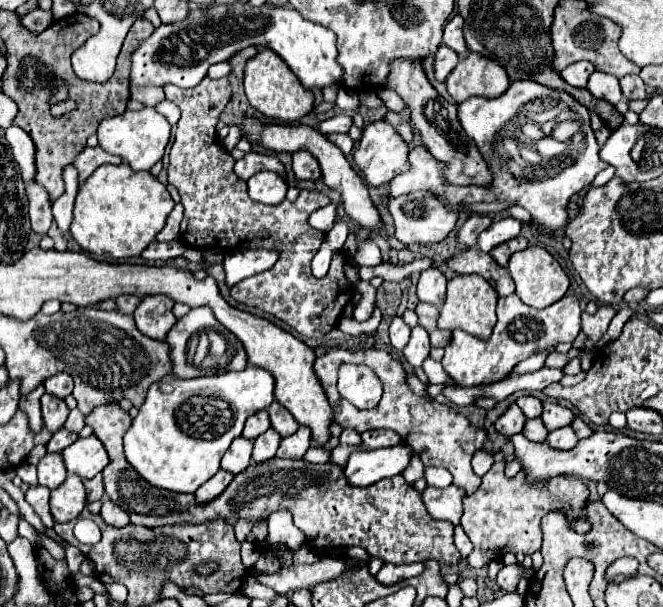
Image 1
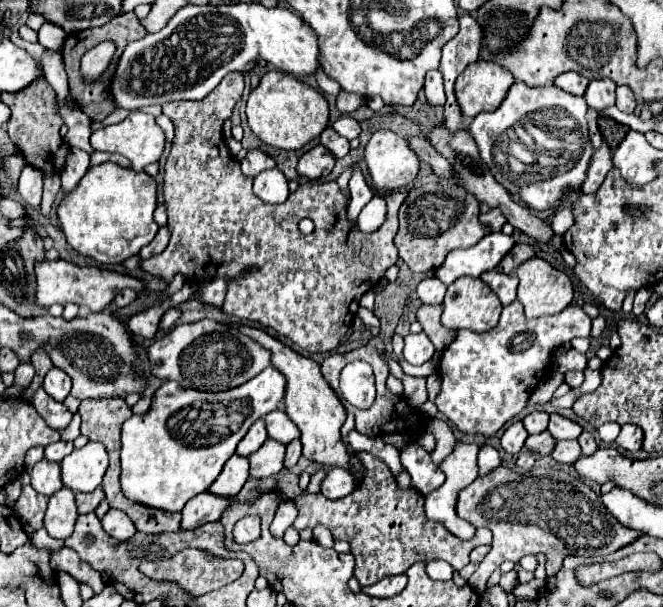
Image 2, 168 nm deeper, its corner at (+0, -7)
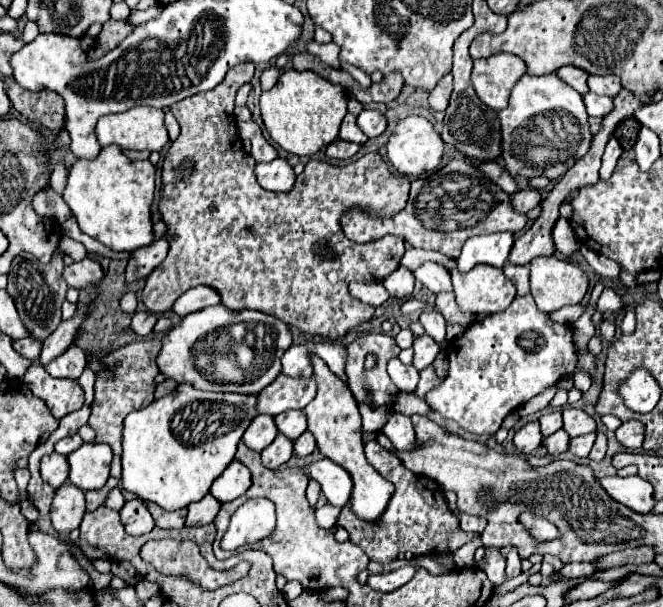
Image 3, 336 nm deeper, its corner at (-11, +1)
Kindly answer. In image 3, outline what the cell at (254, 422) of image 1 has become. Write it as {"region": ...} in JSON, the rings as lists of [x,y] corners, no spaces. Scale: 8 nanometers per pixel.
{"region":[[[257,415],[255,421],[251,421],[251,425],[247,427],[243,441],[249,449],[253,451],[263,451],[275,437],[277,437],[277,425],[273,421],[273,417],[267,415]]]}

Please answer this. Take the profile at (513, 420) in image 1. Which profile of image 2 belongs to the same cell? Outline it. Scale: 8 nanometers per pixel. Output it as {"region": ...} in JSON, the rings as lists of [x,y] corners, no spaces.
{"region":[[[518,421],[518,423],[510,425],[510,427],[504,431],[504,435],[502,435],[502,439],[500,439],[502,449],[504,449],[506,453],[518,455],[518,453],[520,453],[520,449],[524,447],[526,437],[528,437],[528,431],[526,431],[526,429],[524,429],[524,425]]]}

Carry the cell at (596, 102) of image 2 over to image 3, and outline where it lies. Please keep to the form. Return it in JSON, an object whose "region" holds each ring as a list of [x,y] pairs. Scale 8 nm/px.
{"region":[[[591,75],[589,77],[589,89],[597,95],[609,95],[615,97],[621,91],[621,81],[615,75]]]}

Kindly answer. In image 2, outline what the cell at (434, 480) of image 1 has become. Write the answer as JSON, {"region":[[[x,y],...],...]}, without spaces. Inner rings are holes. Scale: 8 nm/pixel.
{"region":[[[408,443],[408,445],[400,447],[400,463],[410,473],[412,487],[424,495],[438,489],[444,483],[444,473],[440,473],[438,465],[416,443]],[[406,451],[410,451],[410,453],[406,455]]]}

